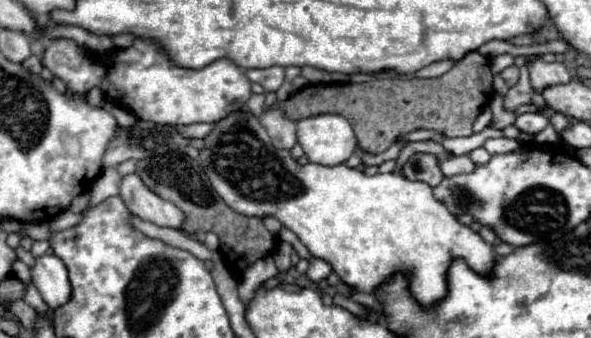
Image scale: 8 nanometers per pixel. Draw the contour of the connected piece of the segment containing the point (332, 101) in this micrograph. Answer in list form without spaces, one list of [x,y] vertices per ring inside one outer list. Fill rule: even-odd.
[[[479,52],[467,54],[447,74],[439,78],[383,78],[363,84],[311,84],[285,100],[285,116],[289,120],[301,120],[313,114],[341,114],[355,130],[355,138],[361,150],[369,154],[385,152],[395,136],[411,130],[437,130],[443,136],[471,136],[473,120],[489,104],[493,92],[493,74],[485,66],[487,56]]]

